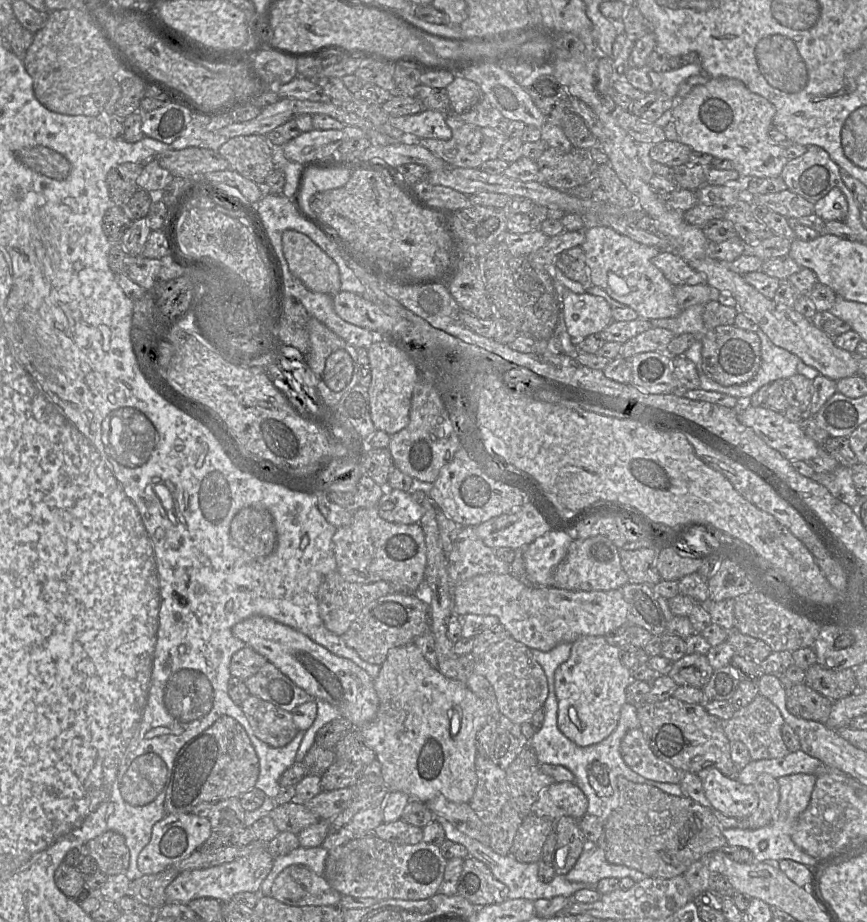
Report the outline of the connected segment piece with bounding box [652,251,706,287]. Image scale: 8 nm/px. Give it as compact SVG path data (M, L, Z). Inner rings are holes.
M661 251L652 263L674 286L699 285L706 283L705 276L693 269L682 257L673 251Z

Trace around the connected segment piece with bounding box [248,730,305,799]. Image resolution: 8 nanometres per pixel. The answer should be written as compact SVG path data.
M299 730L294 739L284 747L274 748L264 743L254 735L248 735L259 760L258 781L256 787L271 799L279 791L281 775L295 763L297 751L304 737L305 731Z

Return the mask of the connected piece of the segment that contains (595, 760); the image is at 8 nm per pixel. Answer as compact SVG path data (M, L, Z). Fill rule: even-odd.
M561 643L550 651L541 651L537 649L532 650L532 654L536 661L543 668L547 681L548 681L548 697L543 706L544 708L544 721L540 729L533 735L533 737L527 742L531 748L534 750L540 763L562 765L569 769L574 775L575 784L583 791L585 794L588 807L587 813L590 815L597 816L602 821L606 821L608 816L613 810L615 810L619 803L619 790L618 790L618 780L620 777L626 778L627 780L634 783L642 783L650 786L655 786L660 790L674 795L682 796L682 790L679 784L673 783L662 783L646 779L636 772L634 772L627 764L624 762L621 755L621 742L626 733L635 728L640 728L640 723L638 719L638 707L626 702L620 712L620 718L618 724L614 731L606 737L604 740L597 744L590 746L579 746L566 737L558 728L557 725L557 715L558 715L558 699L555 693L555 671L556 669L564 663L570 656L572 643ZM589 775L595 779L599 777L598 784L600 781L603 784L610 785L613 789L613 793L610 796L599 796L596 794L595 790L589 783Z

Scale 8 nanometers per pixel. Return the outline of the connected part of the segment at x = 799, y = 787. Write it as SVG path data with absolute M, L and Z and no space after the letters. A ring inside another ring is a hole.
M802 773L786 775L778 778L780 799L772 821L768 825L758 829L738 827L729 829L722 828L722 834L725 837L727 844L748 849L752 853L754 859L759 862L778 862L782 859L790 859L809 867L810 873L814 872L819 863L815 861L816 859L814 857L802 851L793 842L791 839L791 828L798 817L807 808L816 780L816 775Z

